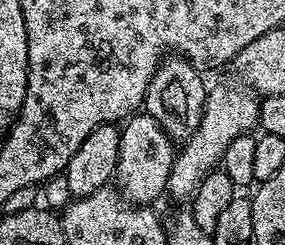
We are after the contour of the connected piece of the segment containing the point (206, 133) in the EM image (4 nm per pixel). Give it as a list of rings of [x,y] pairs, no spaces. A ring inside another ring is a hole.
[[[244,82],[237,84],[217,84],[205,93],[203,118],[199,122],[199,130],[191,134],[191,138],[180,145],[174,155],[171,174],[169,175],[168,195],[177,200],[188,201],[197,187],[203,182],[208,172],[220,165],[223,154],[235,138],[250,135],[258,127],[260,99],[256,92]]]

